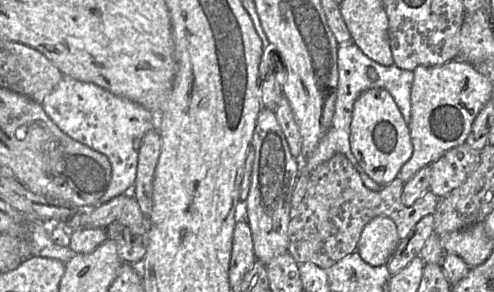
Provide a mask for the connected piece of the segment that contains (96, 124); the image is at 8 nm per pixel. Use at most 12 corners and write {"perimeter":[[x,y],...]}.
{"perimeter":[[63,75],[41,105],[64,133],[104,154],[99,204],[130,194],[156,114]]}

